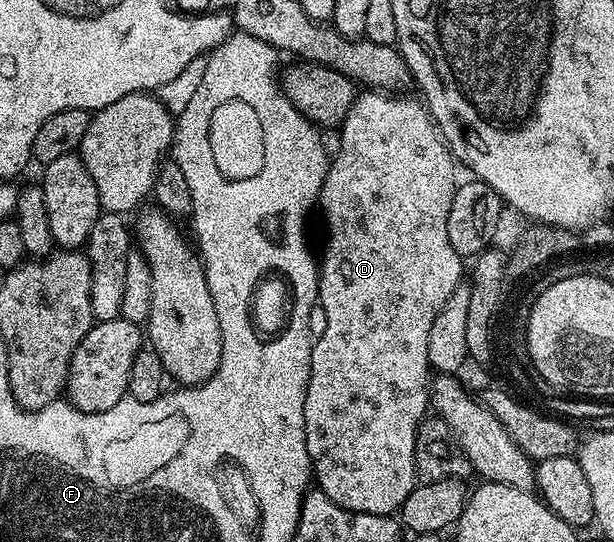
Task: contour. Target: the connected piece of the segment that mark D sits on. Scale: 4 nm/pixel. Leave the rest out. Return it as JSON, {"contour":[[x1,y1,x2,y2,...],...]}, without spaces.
{"contour":[[370,88,367,94,359,93,355,97,348,116,340,127,342,135,338,138,338,151,333,151,326,167,324,184,320,195,320,210,326,221,326,251,320,254,318,271,318,300,326,313,326,323,322,326,322,335,313,339,310,347,310,379,304,400,304,424,306,425,306,447,316,479,317,489,324,491,340,508,354,514,388,514,401,511,404,500,414,491,418,482,416,472,416,436,418,425,427,417,432,397,432,371,428,360,428,332,432,332,432,320,440,316,440,308,456,292,463,281,462,266,464,260,452,248,448,241,448,212,452,209,452,196,456,189,454,166,456,159,450,153,442,135,430,116,430,111,417,97,401,98,398,92,383,92]]}

